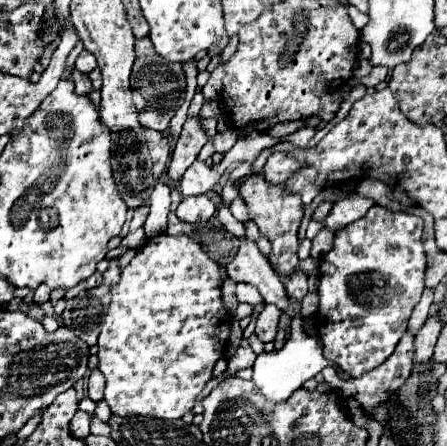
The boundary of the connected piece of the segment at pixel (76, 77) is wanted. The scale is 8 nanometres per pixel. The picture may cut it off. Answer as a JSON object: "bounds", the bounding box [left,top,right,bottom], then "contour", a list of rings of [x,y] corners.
{"bounds":[72,70,92,96],"contour":[[[74,70],[74,72],[72,72],[72,80],[74,80],[76,92],[78,92],[80,96],[88,96],[88,94],[92,92],[92,82],[90,82],[90,78],[88,78],[86,74]]]}

